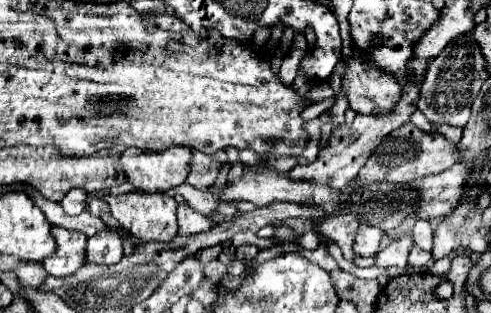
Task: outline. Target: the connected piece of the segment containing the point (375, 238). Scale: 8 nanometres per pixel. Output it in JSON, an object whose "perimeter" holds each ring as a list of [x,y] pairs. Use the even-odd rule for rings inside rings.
{"perimeter":[[[360,225],[360,233],[354,243],[354,253],[360,257],[376,255],[380,251],[380,239],[382,239],[382,231],[378,227]]]}

